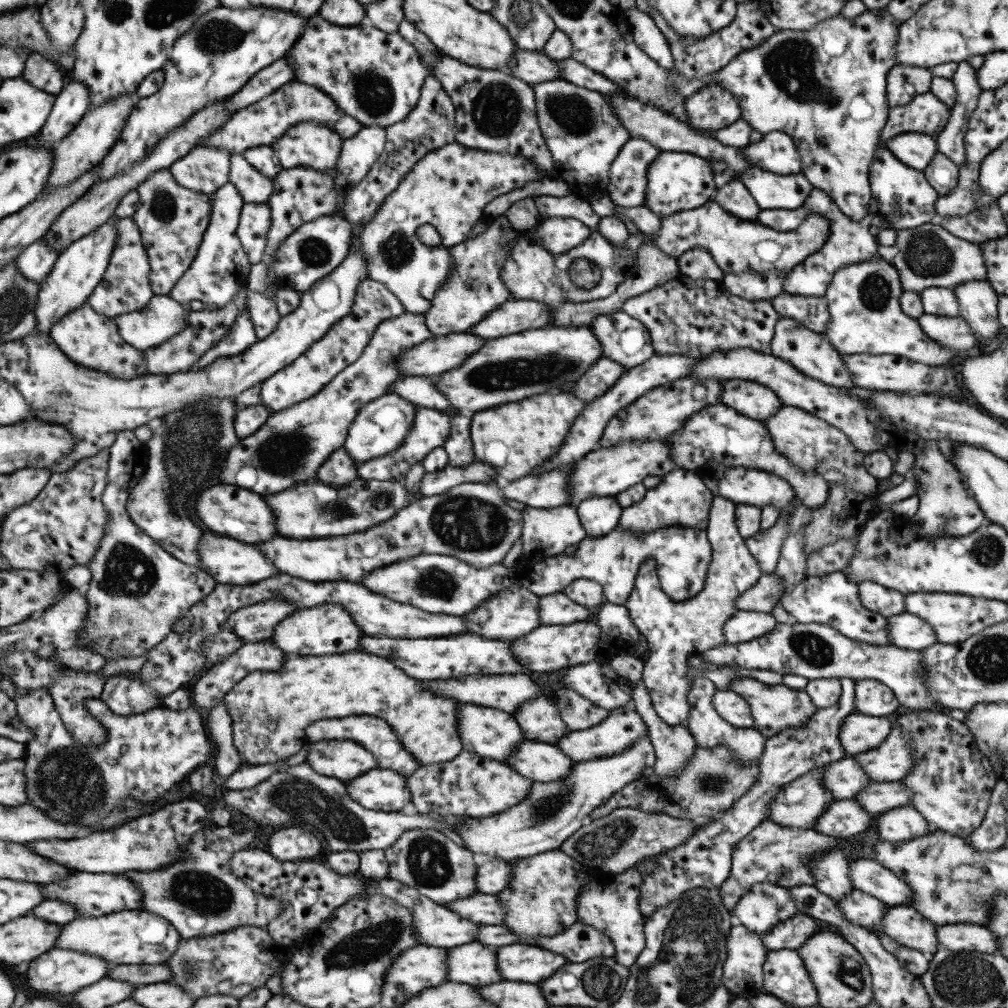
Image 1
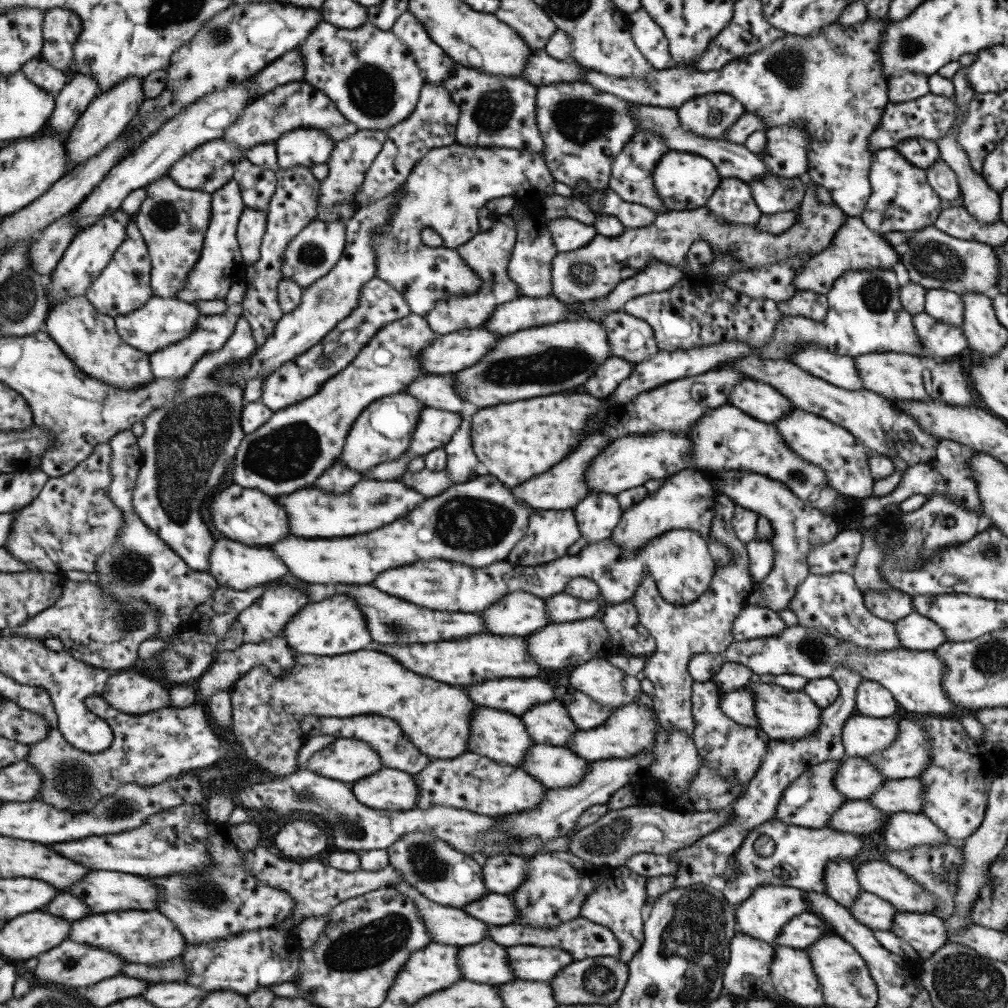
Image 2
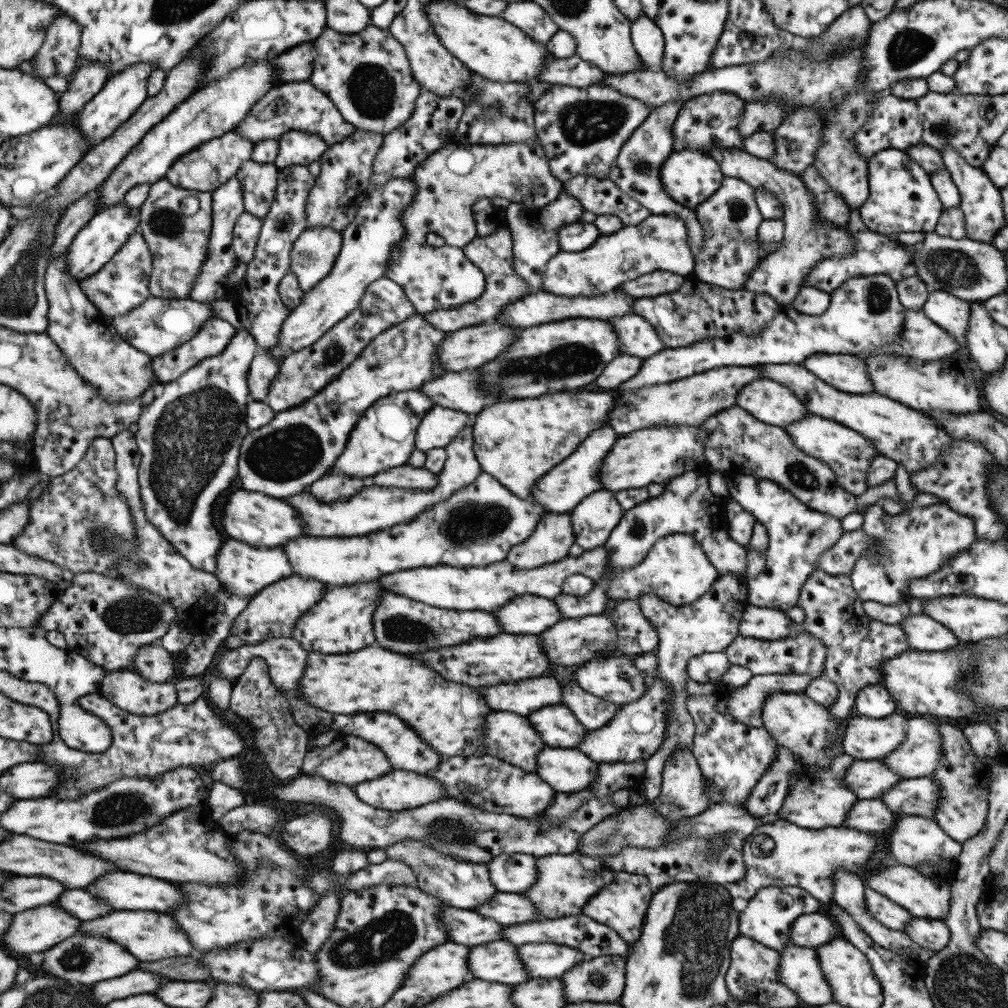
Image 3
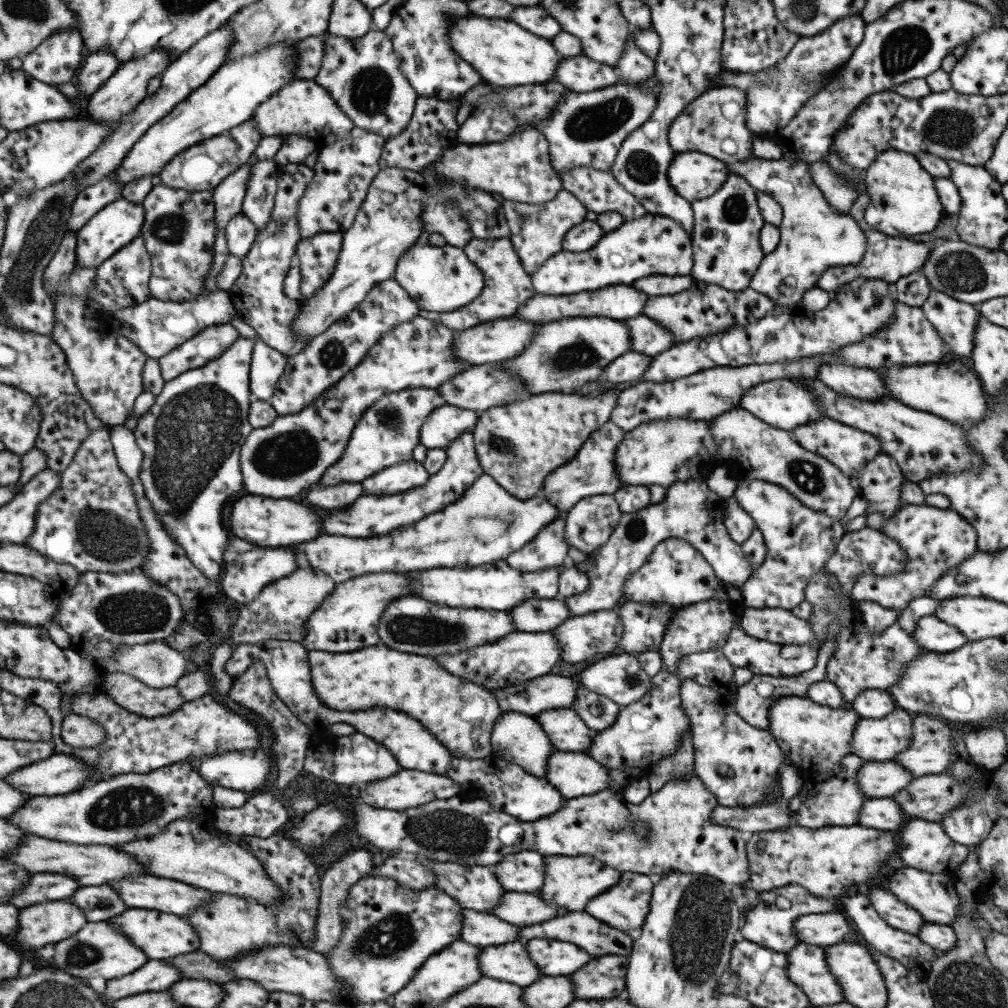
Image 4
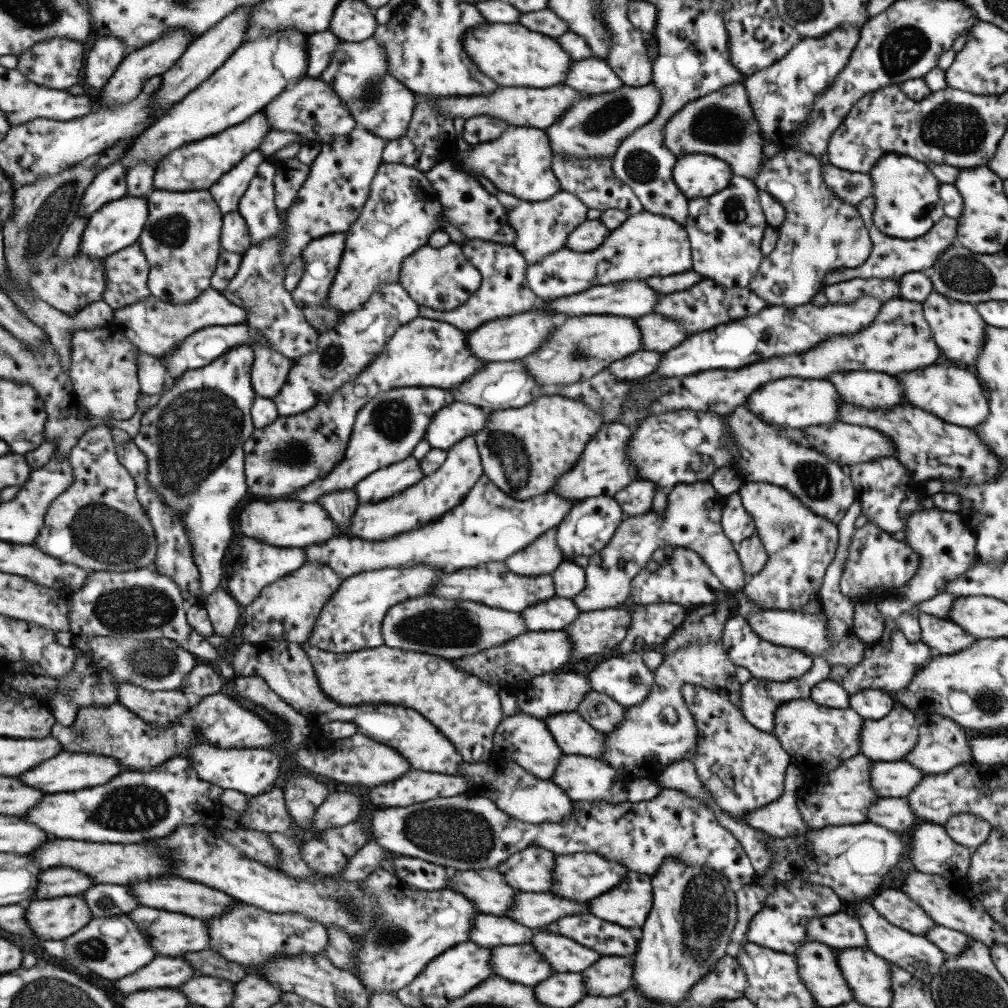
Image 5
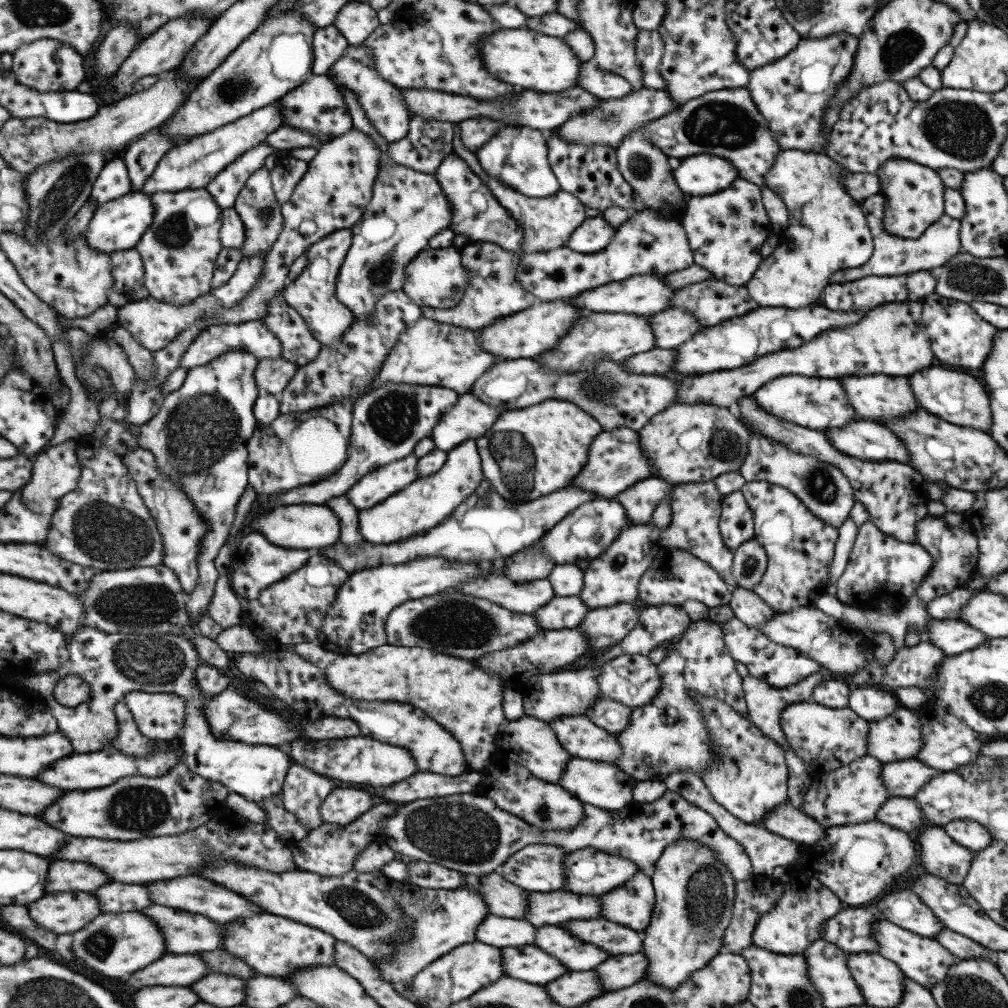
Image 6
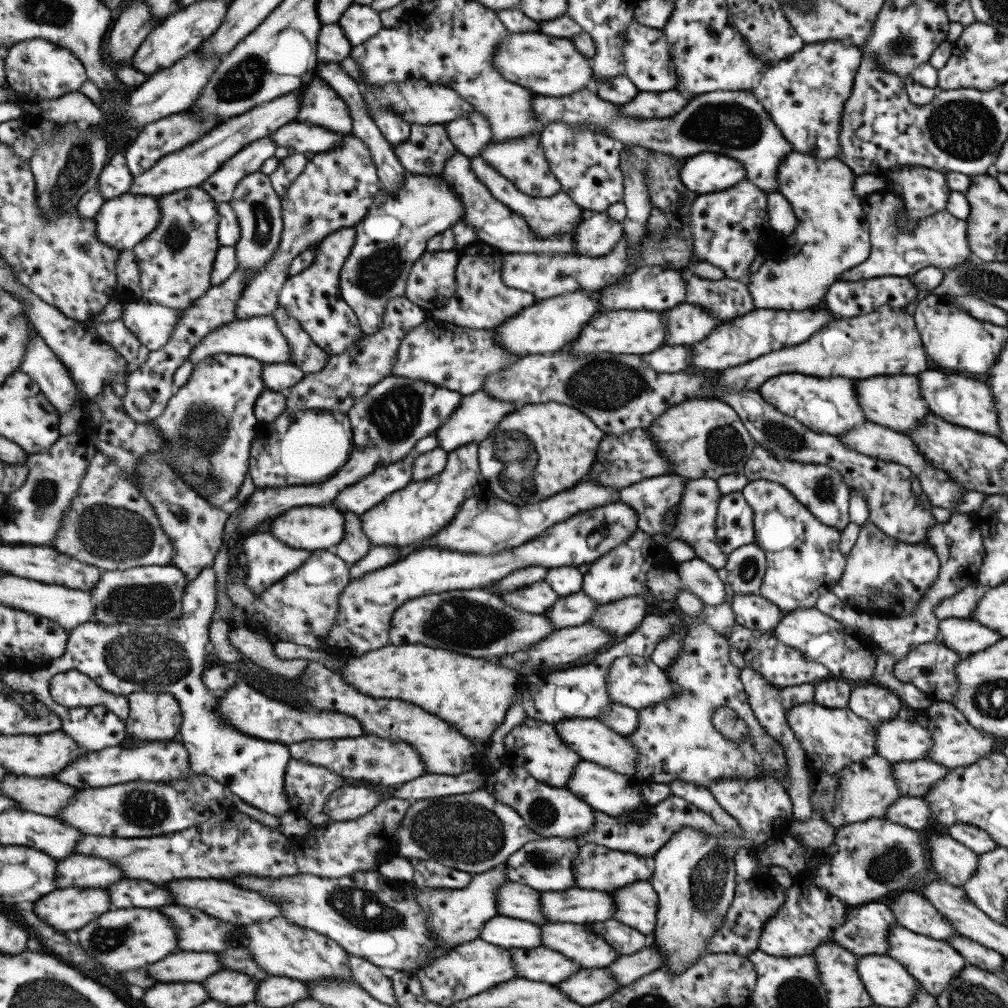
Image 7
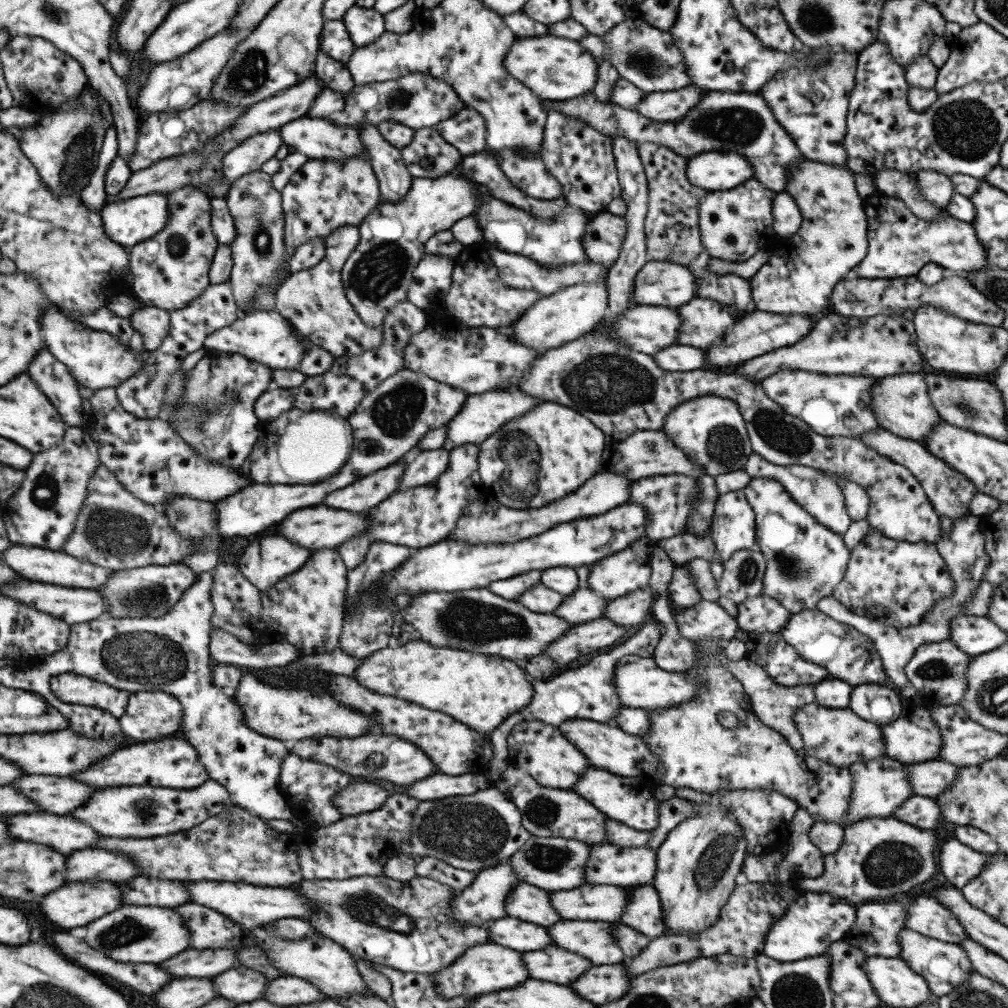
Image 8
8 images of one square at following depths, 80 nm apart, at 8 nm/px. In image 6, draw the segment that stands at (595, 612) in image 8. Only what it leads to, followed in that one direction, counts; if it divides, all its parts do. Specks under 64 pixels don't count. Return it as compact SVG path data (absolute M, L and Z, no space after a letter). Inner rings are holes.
M552 596L550 600L532 612L535 622L544 630L576 628L589 610L578 596Z

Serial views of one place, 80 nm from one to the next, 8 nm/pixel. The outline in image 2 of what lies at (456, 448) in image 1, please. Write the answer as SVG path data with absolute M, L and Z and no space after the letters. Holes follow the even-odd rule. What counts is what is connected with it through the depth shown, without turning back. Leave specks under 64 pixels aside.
M462 420L461 426L442 447L446 452L444 469L451 481L449 486L461 485L477 476L475 468L478 460L472 451L470 423L467 420Z

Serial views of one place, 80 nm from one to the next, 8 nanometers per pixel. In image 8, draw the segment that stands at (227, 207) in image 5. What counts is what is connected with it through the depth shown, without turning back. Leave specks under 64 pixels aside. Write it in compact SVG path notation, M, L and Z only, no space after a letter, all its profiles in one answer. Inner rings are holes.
M278 128L253 134L223 155L220 179L206 192L210 198L224 198L231 183L244 174L260 170L265 160L275 157L283 144Z

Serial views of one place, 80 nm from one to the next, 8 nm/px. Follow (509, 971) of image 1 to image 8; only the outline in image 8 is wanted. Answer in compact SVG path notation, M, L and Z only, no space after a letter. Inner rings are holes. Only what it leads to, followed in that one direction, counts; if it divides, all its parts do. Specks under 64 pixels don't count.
M555 922L547 928L549 938L559 948L587 958L593 966L599 964L621 964L624 954L611 936L607 922Z

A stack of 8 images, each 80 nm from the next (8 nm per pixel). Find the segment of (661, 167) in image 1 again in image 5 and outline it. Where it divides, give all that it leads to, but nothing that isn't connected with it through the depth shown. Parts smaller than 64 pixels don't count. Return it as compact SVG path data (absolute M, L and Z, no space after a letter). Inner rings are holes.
M684 154L676 158L672 179L685 198L705 198L729 184L730 167L706 154Z

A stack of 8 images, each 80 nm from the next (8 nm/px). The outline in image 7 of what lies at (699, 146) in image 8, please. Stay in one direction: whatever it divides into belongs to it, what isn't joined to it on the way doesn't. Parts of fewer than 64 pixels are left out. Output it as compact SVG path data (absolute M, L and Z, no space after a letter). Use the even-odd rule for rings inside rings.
M591 87L576 90L567 96L559 98L548 97L547 95L532 95L531 110L534 118L543 127L550 122L565 123L591 123L605 131L609 138L615 140L618 145L639 145L652 152L662 152L673 156L677 160L685 160L688 157L699 153L713 153L728 158L735 159L744 169L745 178L761 190L770 193L776 190L776 170L779 162L783 160L783 155L791 152L790 144L780 135L779 129L771 122L765 109L759 104L750 91L736 90L724 91L714 90L694 96L689 102L669 118L628 118L618 113L616 105L605 100L601 100Z

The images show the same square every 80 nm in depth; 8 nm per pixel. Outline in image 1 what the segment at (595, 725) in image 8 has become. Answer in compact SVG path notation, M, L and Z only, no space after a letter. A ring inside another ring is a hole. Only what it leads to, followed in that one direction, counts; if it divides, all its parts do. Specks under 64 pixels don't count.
M547 697L528 700L513 712L523 738L547 744L555 744L568 730L559 718L556 706Z

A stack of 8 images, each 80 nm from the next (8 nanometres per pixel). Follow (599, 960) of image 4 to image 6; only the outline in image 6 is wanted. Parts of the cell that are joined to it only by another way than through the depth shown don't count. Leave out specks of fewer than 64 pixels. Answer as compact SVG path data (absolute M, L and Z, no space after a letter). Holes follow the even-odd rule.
M642 951L633 954L612 955L595 968L595 977L600 982L602 992L631 986L644 978L647 970L646 958Z

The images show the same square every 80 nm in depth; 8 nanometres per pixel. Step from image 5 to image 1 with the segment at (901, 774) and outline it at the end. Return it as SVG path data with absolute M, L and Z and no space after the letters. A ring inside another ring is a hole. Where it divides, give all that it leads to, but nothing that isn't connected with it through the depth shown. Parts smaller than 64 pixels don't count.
M844 756L842 759L823 765L819 769L822 771L822 786L831 793L834 800L853 799L859 791L872 783L851 756Z

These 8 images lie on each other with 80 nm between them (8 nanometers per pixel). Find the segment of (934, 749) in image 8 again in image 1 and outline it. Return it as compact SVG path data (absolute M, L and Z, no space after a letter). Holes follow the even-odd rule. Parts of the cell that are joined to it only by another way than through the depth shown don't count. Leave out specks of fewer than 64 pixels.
M853 712L841 721L838 739L846 756L853 756L879 746L892 728L885 717Z

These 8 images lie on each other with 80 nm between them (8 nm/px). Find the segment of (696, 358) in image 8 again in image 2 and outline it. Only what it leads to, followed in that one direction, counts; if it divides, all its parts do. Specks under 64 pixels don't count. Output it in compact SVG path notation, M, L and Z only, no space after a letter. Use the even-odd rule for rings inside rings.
M611 356L595 370L591 378L587 378L587 381L583 382L578 391L603 399L615 390L619 382L623 382L627 376L630 376L633 368L635 368L633 363L621 359L619 356Z

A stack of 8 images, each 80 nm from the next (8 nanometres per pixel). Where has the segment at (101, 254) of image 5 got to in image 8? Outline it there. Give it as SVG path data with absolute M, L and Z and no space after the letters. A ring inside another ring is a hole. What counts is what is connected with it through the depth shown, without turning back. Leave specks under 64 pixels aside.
M145 194L120 200L111 204L104 203L99 210L105 233L117 243L129 248L147 241L163 228L168 219L168 204L165 194Z

